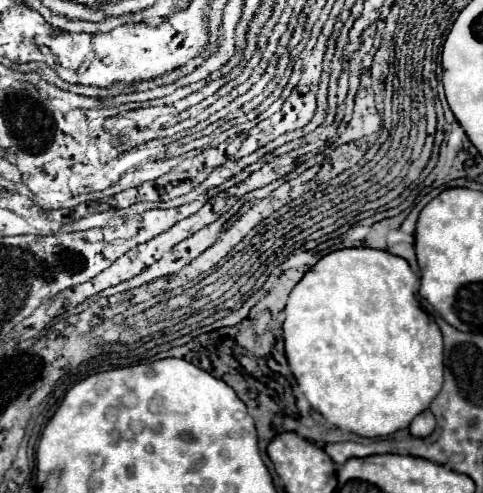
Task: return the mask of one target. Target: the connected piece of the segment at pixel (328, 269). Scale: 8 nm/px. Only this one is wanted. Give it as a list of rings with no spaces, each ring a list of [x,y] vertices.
[[[346,248],[346,250],[336,250],[326,254],[324,258],[320,258],[306,274],[304,278],[294,286],[294,290],[290,292],[288,304],[284,308],[284,344],[286,344],[286,358],[292,370],[295,384],[292,387],[294,394],[306,394],[308,402],[312,404],[312,408],[316,412],[320,412],[330,424],[338,426],[340,430],[348,430],[366,438],[376,438],[376,436],[388,436],[396,430],[408,428],[408,424],[412,422],[414,416],[418,416],[420,412],[428,410],[428,406],[432,404],[432,400],[438,396],[438,392],[442,390],[442,332],[438,328],[438,324],[430,318],[428,322],[428,314],[422,308],[418,296],[418,278],[412,272],[412,268],[408,266],[408,262],[400,256],[394,256],[390,252],[384,250],[374,250],[374,248]]]

